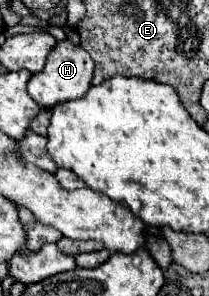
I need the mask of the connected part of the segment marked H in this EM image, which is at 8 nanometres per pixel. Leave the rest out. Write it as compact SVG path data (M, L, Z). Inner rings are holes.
M62 40L56 44L56 48L52 50L52 54L48 54L46 66L40 74L34 74L28 82L28 94L40 104L40 106L56 106L60 102L68 102L74 98L82 98L90 86L92 86L92 78L94 78L94 62L88 56L88 52L82 46L72 44L70 40Z

